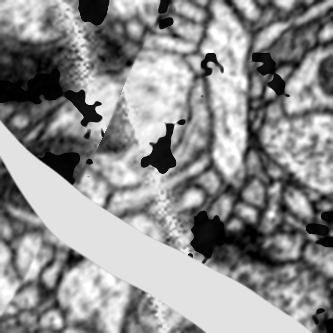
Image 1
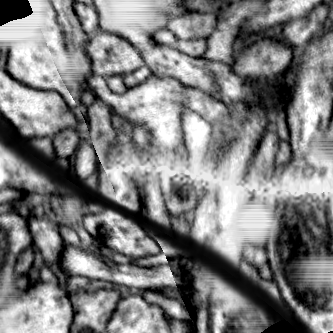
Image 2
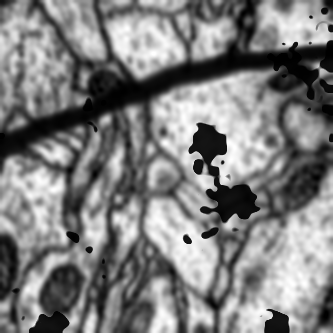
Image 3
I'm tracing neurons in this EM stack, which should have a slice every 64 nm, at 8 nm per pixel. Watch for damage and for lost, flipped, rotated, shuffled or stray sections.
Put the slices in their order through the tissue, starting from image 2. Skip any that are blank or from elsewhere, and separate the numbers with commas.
2, 3, 1

